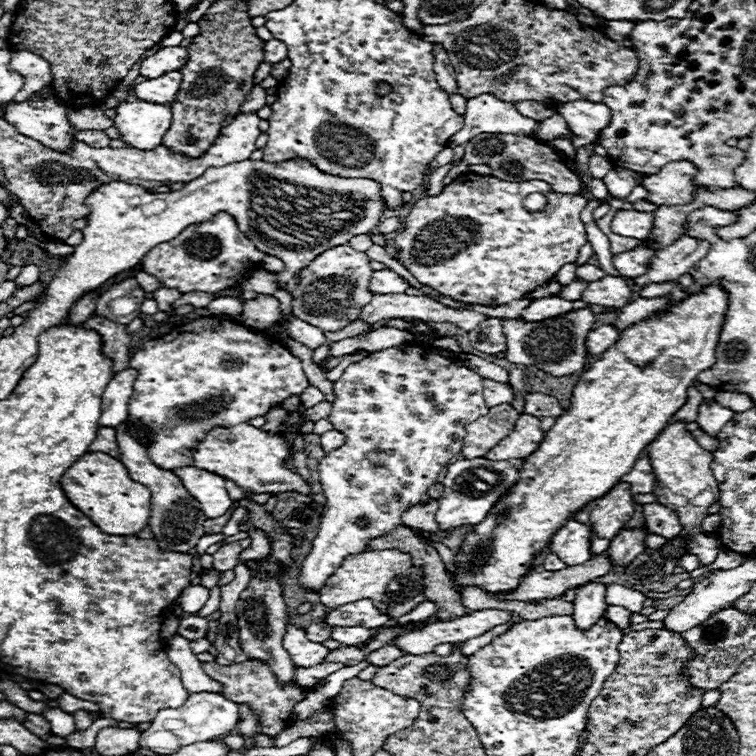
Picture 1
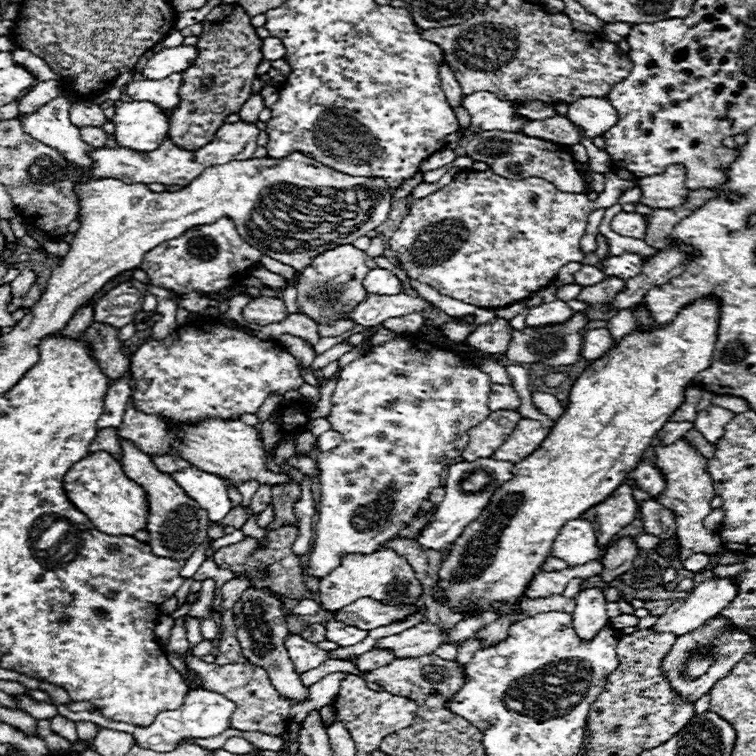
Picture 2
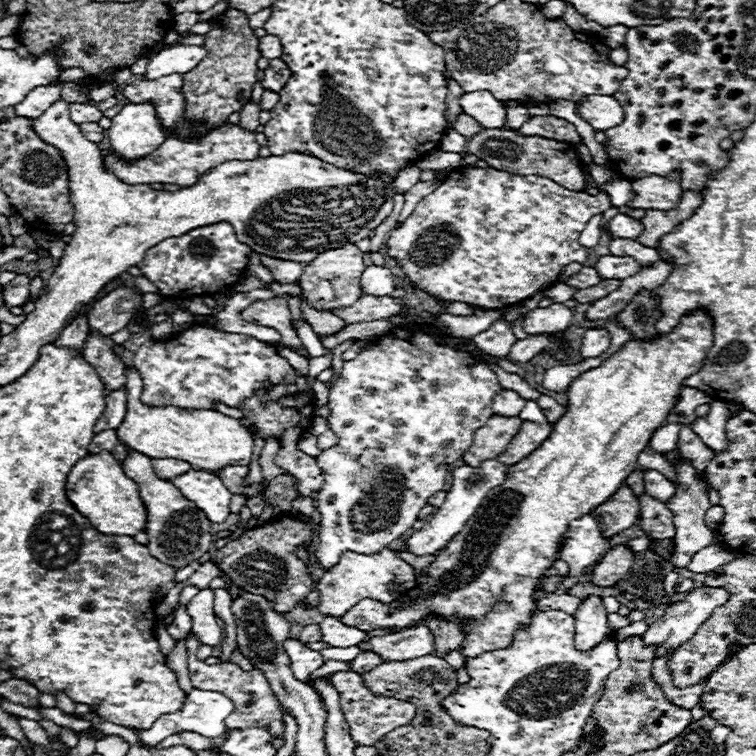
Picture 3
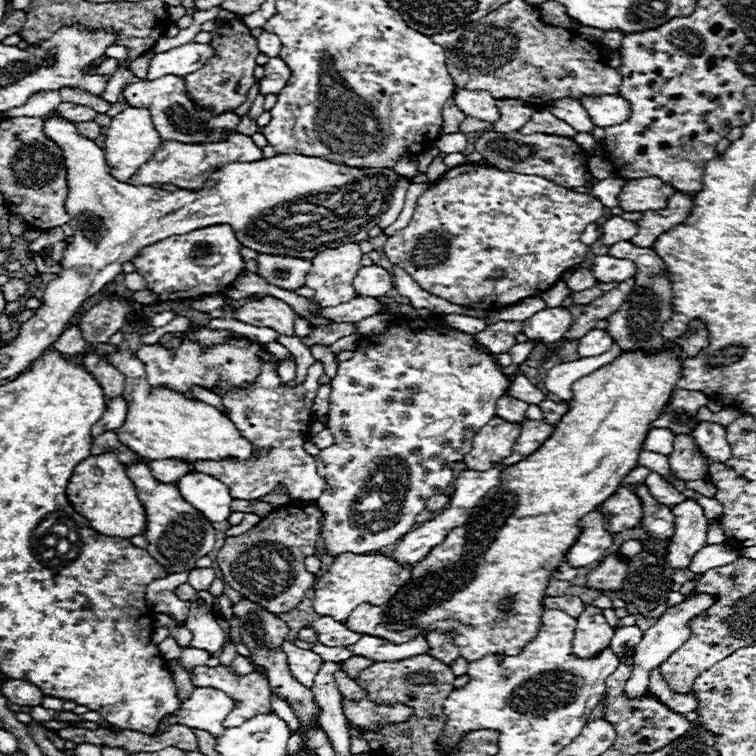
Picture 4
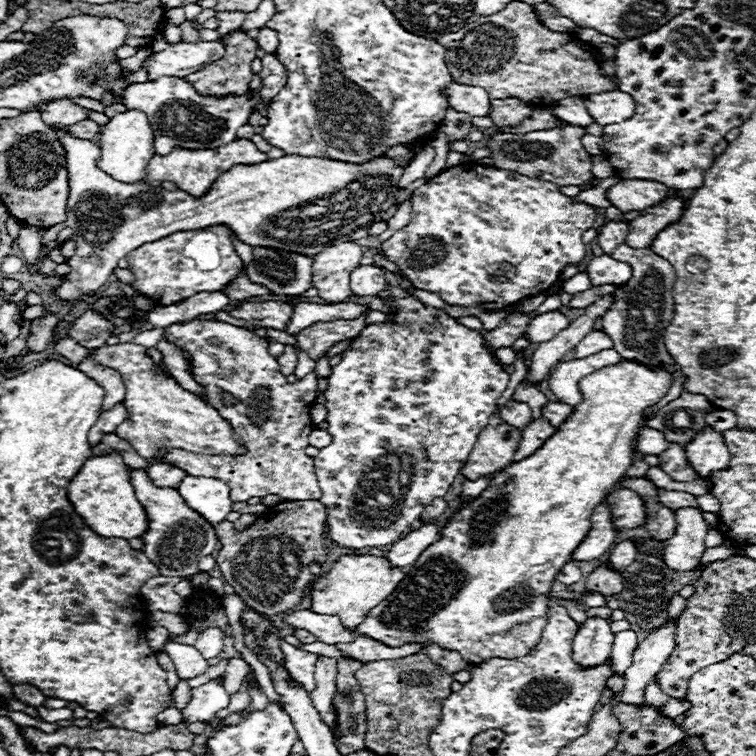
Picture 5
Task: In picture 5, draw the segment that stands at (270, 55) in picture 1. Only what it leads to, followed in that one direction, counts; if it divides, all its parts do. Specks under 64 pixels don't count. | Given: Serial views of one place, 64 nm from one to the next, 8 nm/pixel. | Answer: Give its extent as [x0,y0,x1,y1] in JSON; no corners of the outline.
[256,26,278,54]

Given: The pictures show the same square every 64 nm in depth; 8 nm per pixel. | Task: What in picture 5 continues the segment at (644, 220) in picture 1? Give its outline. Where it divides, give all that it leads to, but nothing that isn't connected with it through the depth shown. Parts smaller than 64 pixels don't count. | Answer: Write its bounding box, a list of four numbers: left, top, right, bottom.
[598,222,628,256]

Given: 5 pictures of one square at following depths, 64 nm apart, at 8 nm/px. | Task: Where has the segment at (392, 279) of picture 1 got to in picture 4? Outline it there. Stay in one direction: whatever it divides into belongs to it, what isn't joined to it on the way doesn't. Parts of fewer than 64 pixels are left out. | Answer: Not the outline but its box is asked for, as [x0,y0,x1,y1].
[352,264,392,296]

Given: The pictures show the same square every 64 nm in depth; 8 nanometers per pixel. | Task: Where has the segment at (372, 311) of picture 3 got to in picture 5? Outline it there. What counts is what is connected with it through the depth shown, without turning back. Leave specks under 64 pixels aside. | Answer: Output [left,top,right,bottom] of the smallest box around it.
[286,302,364,336]

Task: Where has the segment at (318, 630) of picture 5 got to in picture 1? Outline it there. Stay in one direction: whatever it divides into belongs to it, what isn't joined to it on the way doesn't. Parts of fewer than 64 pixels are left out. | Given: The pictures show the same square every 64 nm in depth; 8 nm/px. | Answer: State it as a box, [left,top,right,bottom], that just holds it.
[330,626,372,646]

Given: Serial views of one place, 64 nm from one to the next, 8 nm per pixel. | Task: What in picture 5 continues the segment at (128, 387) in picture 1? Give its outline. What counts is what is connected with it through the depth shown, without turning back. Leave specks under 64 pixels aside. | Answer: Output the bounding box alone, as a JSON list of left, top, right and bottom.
[88,402,126,448]

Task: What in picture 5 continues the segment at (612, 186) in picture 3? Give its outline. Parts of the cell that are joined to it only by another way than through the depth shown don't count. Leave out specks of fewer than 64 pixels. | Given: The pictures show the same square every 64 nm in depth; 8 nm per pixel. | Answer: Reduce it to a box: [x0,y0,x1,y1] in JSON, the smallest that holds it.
[574,176,618,208]

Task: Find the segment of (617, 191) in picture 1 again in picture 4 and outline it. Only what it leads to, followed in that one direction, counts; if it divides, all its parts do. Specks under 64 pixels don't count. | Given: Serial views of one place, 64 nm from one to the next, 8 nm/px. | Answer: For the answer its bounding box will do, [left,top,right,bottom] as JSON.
[384,162,606,308]

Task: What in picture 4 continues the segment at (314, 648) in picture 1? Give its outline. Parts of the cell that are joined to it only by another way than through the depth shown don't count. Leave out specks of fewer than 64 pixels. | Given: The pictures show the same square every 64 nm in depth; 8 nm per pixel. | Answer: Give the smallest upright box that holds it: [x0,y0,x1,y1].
[282,640,322,684]

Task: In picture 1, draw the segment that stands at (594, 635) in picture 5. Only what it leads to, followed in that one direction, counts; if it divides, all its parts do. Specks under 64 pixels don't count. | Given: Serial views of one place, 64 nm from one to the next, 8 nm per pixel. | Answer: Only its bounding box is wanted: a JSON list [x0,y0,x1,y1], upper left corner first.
[574,582,606,630]

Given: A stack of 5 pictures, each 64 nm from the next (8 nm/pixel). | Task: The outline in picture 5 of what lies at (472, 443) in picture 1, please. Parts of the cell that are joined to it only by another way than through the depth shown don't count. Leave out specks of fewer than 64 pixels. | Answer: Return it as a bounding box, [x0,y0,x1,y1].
[462,410,520,480]

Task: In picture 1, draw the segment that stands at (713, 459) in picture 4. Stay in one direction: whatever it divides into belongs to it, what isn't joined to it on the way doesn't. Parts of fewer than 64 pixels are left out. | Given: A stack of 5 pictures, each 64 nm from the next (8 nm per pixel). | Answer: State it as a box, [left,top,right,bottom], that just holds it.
[698,400,734,436]

